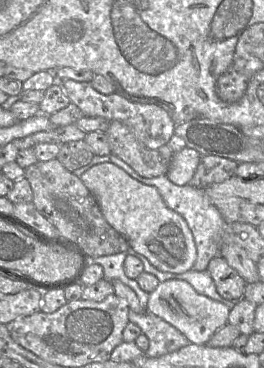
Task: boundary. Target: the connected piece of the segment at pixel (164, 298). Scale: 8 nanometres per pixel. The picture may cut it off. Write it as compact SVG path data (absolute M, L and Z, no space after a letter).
M168 280L159 283L149 294L147 312L161 318L180 331L190 343L205 345L212 335L228 323L230 308L196 292L186 281Z

